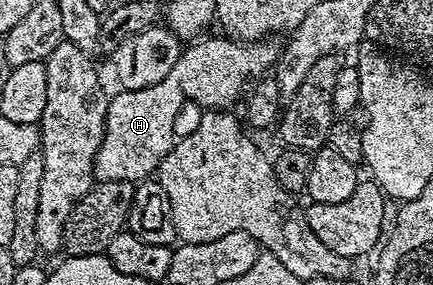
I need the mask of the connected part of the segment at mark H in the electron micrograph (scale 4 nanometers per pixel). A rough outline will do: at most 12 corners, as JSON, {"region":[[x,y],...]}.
{"region":[[198,39],[167,78],[118,91],[93,174],[150,179],[190,100],[229,110],[278,41]]}

